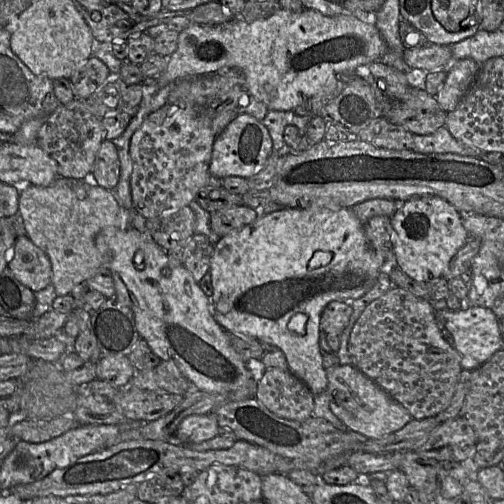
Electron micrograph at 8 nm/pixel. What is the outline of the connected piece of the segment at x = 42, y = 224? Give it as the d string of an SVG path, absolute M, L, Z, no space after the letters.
M60 177L49 186L25 185L19 190L18 214L22 217L26 235L42 249L51 263L51 283L57 296L71 294L74 288L84 283L103 267L103 258L95 245L95 237L102 229L119 227L119 204L113 191L101 187L89 179Z

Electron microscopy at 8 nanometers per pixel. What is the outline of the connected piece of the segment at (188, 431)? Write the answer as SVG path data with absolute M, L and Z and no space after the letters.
M213 412L190 415L176 429L174 439L182 445L201 443L218 435L219 425Z

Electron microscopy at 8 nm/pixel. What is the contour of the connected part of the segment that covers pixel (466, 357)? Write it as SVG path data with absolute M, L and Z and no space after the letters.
M463 306L460 310L437 311L437 323L441 321L454 338L454 349L460 357L462 369L473 371L487 362L501 348L500 319L494 312L482 306Z

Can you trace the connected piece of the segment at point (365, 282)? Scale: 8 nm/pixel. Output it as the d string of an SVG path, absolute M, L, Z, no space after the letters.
M283 208L259 216L253 223L223 236L215 244L209 270L213 287L210 311L226 332L275 345L285 354L288 370L317 395L326 391L328 384L319 347L322 311L332 301L350 303L361 298L388 265L390 262L377 256L368 245L364 223L351 208Z

